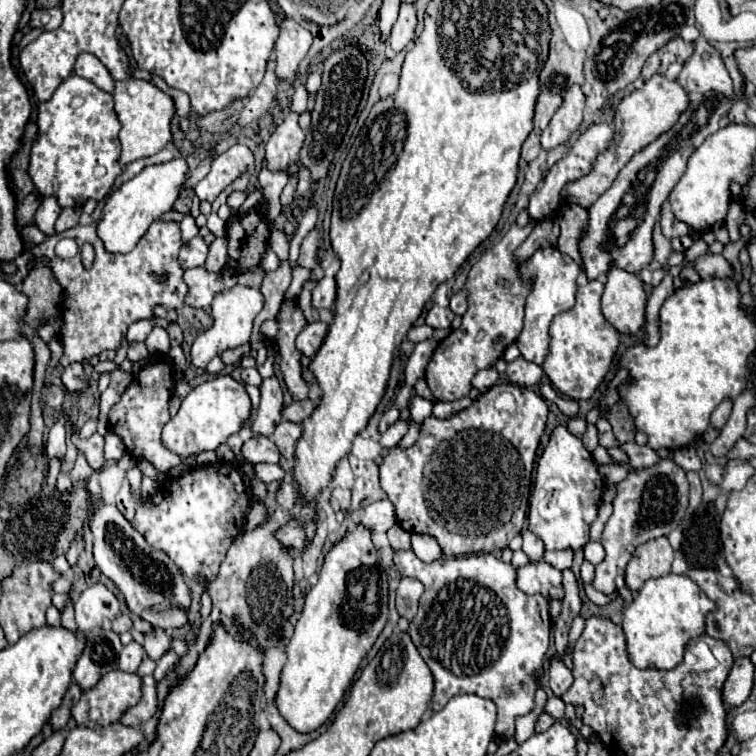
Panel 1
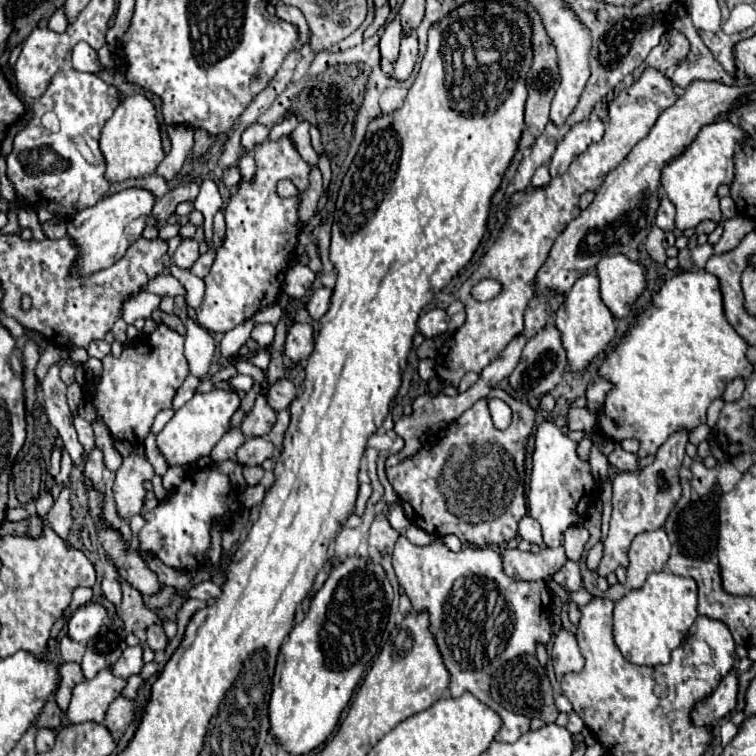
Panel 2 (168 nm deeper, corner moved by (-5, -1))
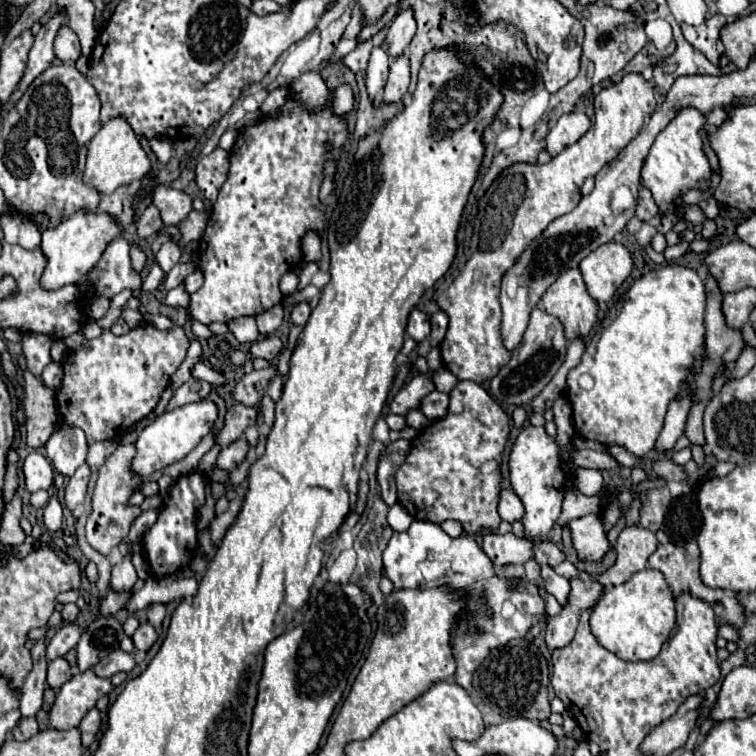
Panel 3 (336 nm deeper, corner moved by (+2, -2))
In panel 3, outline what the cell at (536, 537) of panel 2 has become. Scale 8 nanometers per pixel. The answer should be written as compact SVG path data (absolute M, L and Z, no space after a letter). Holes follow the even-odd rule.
M501 489L497 511L499 511L501 519L505 519L509 523L513 523L517 519L523 519L523 505L521 505L519 497L511 489Z

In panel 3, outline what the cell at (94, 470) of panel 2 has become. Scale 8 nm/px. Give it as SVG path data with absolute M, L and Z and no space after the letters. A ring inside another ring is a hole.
M81 465L81 467L75 471L75 475L69 479L69 483L67 483L67 487L65 487L65 507L67 507L69 511L73 511L77 505L83 503L85 493L87 493L89 475L91 475L89 465Z

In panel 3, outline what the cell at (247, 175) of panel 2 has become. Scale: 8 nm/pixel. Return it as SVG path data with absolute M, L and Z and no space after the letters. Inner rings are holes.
M229 127L223 135L221 135L221 141L219 141L219 147L225 149L225 151L231 151L233 145L235 145L235 137L237 137L237 129L235 127Z

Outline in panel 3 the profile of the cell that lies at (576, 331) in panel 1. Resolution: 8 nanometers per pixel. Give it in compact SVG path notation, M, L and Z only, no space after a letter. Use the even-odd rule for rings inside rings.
M569 269L559 275L541 299L545 311L563 321L567 339L589 335L597 319L597 301L587 293L579 269Z

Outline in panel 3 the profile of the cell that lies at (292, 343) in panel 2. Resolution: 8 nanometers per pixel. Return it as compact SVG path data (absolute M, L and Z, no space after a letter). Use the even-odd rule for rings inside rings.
M263 337L263 339L259 339L259 341L255 341L253 345L251 345L251 349L249 349L249 353L251 353L251 357L261 357L261 359L267 359L267 361L271 361L271 359L275 359L275 355L279 355L281 353L281 349L283 349L283 343L281 343L281 339L279 337Z

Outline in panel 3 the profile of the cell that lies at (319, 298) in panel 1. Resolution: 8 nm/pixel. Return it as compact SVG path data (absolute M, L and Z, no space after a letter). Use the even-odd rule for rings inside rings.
M297 303L291 311L291 321L299 327L303 327L307 323L307 317L311 315L311 305L309 303Z

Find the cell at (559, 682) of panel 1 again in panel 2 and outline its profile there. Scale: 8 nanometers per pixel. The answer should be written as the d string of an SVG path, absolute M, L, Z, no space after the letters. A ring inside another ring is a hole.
M564 628L554 638L554 646L552 646L550 658L552 658L554 672L556 672L558 680L562 680L564 674L582 672L582 668L584 668L584 660L582 660L582 654L578 650L576 638L574 638L574 634L570 634Z

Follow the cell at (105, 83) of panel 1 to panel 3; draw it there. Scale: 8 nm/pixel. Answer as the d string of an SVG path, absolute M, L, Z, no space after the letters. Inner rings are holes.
M61 25L55 35L55 55L65 63L75 63L81 55L79 37L67 25Z

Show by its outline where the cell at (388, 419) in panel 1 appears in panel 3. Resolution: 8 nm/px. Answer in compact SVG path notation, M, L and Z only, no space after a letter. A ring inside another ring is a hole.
M431 373L417 375L405 387L401 387L399 393L393 397L393 401L389 403L389 411L397 413L397 415L407 415L409 411L417 409L419 403L421 403L421 399L435 389L433 383L431 383L431 379L429 379L429 375Z

